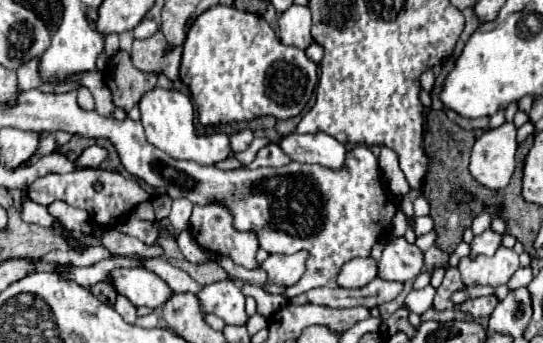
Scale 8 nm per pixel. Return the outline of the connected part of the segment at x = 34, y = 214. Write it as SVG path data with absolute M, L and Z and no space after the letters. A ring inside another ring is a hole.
M30 199L24 201L20 215L22 215L22 219L26 223L36 223L36 225L46 227L46 229L52 229L58 223L58 219L54 215L50 215L46 207L42 207L42 205L38 205L38 203L30 201Z

